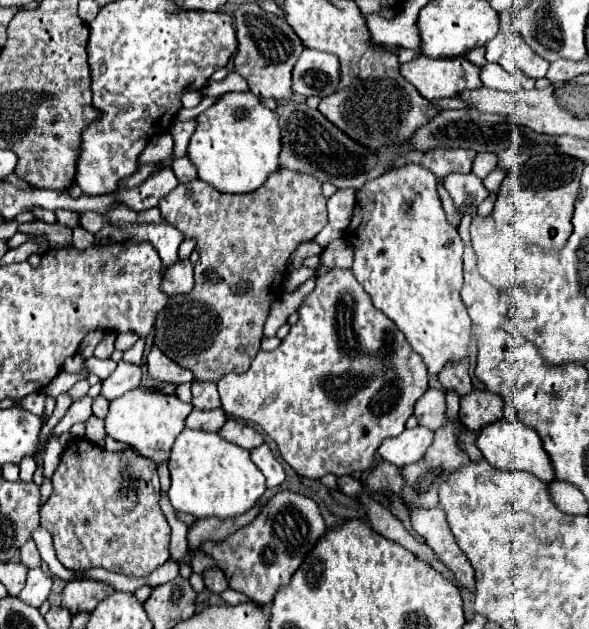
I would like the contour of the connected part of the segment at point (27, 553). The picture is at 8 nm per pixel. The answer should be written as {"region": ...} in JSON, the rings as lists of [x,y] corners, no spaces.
{"region":[[[29,539],[29,541],[21,547],[21,563],[27,565],[29,569],[31,569],[31,567],[41,567],[43,561],[41,561],[41,557],[39,557],[39,551],[37,551],[33,539]]]}

